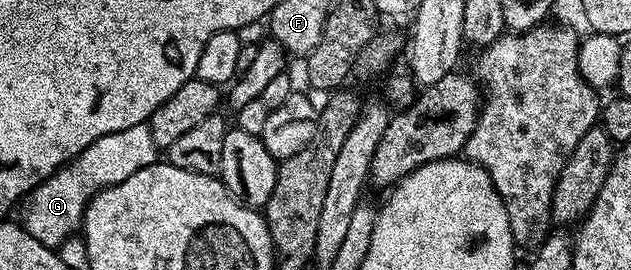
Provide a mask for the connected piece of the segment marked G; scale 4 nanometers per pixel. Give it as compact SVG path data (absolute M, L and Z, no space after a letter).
M146 122L121 132L109 132L93 140L93 144L89 144L89 148L82 150L72 162L59 167L31 191L22 207L21 225L27 229L29 236L41 240L41 244L59 248L74 230L76 233L82 227L83 213L87 211L92 196L107 186L116 186L121 184L121 180L129 180L133 172L151 166L155 161L157 151L153 144L153 132L149 132Z

